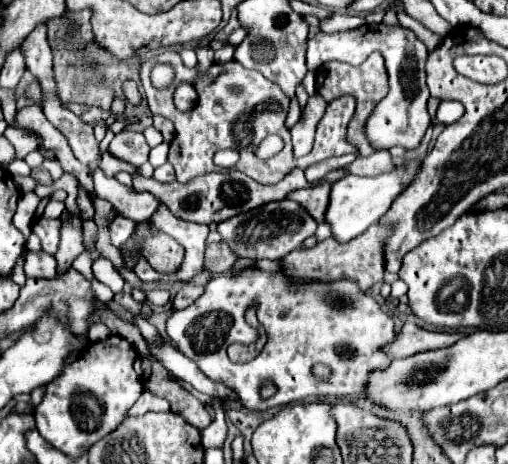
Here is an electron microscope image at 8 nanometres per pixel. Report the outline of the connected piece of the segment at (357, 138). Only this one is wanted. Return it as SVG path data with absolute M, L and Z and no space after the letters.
M372 53L362 65L358 67L352 67L352 65L346 65L346 63L326 63L320 67L318 71L318 77L316 77L316 91L326 99L326 101L332 101L336 97L342 97L346 93L354 95L356 97L356 113L354 113L354 119L350 121L348 125L348 141L352 145L358 147L360 155L372 155L376 153L376 149L372 149L372 145L368 143L366 135L364 135L364 121L368 121L368 115L372 115L376 103L380 99L384 99L384 95L388 93L388 73L386 73L386 67L384 67L384 59L382 55L378 53Z

